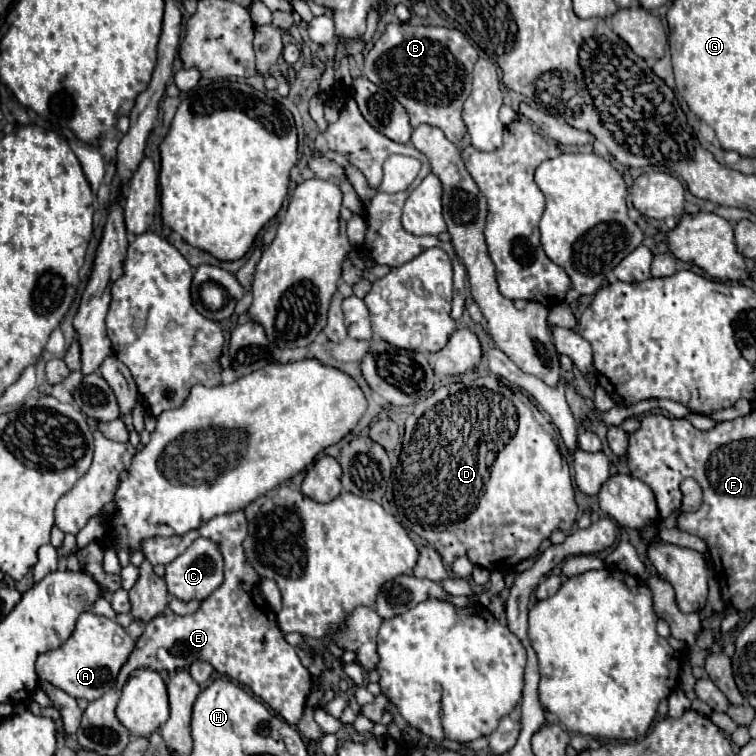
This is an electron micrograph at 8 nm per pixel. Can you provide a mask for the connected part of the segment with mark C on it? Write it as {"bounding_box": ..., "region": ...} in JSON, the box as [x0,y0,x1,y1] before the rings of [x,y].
{"bounding_box":[164,539,224,601],"region":[[[196,539],[180,557],[176,557],[164,573],[164,581],[168,587],[168,593],[180,601],[192,601],[192,599],[206,599],[214,589],[218,589],[218,585],[222,585],[224,581],[224,559],[222,553],[218,549],[216,543],[212,543],[210,539]]]}

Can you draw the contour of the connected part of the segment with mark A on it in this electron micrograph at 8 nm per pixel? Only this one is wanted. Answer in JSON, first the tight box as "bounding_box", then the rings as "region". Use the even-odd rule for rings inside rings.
{"bounding_box":[36,611,132,701],"region":[[[86,611],[78,617],[74,633],[62,647],[36,659],[36,673],[40,681],[50,681],[54,687],[62,689],[74,699],[82,697],[86,701],[96,701],[116,683],[118,671],[128,661],[132,649],[132,639],[116,621]]]}

